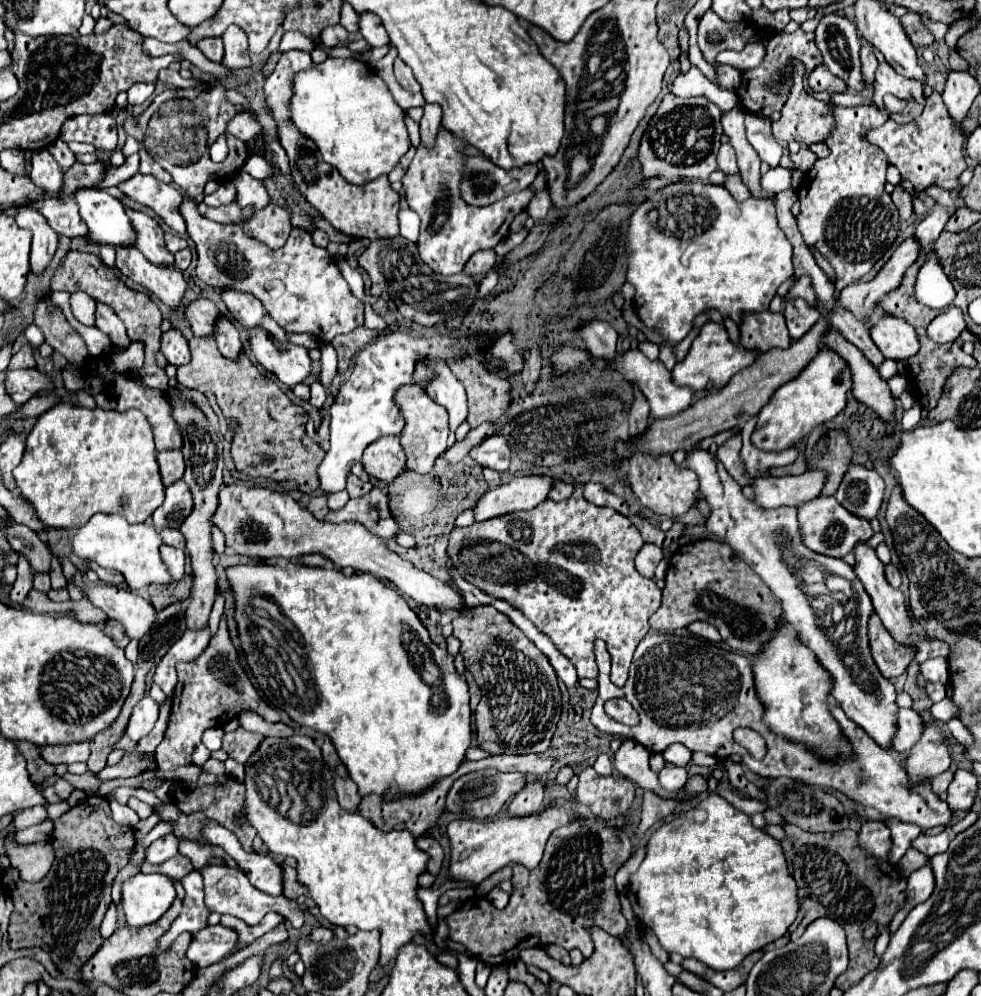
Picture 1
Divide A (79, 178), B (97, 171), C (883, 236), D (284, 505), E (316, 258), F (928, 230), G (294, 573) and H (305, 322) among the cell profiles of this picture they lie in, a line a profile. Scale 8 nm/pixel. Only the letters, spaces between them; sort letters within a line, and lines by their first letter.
A B
C
D
E H
F
G

